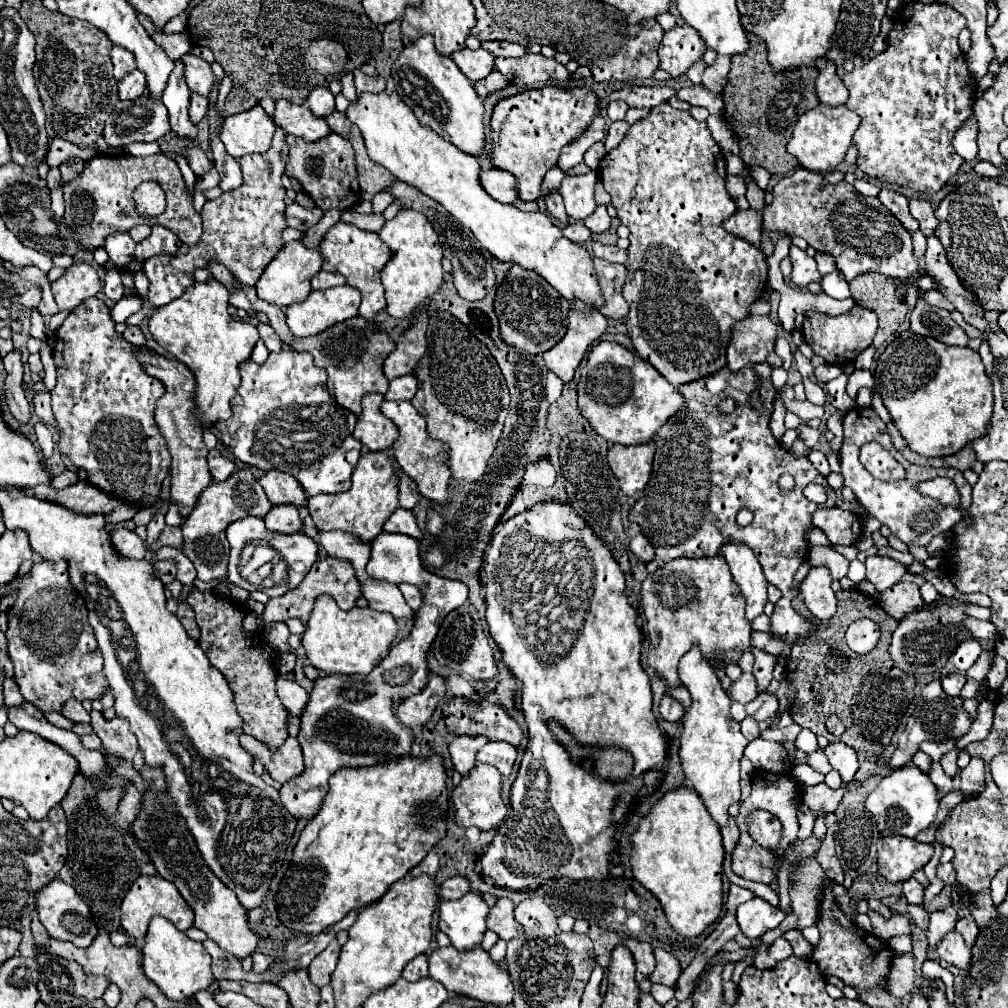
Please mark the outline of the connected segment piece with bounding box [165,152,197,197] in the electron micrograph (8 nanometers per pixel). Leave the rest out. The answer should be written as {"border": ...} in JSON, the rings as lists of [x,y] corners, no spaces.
{"border":[[[165,152],[165,154],[168,154],[168,156],[172,156],[176,162],[178,162],[178,166],[180,168],[180,171],[182,172],[182,175],[184,176],[185,182],[186,182],[186,188],[188,188],[188,192],[190,192],[190,195],[193,197],[194,190],[195,190],[195,182],[197,179],[197,176],[194,174],[194,172],[190,169],[187,160],[174,152]]]}

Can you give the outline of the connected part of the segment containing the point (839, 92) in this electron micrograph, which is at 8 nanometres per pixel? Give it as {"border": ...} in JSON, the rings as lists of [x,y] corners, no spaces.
{"border":[[[830,60],[824,68],[820,68],[820,74],[816,80],[816,92],[818,92],[820,102],[828,106],[842,106],[848,100],[848,90],[838,78],[836,68],[834,64],[830,64]]]}

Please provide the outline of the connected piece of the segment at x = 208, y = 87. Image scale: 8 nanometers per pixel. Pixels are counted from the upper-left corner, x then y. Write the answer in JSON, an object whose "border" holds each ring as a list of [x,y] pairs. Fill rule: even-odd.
{"border":[[[184,54],[182,62],[186,64],[186,84],[190,86],[190,90],[208,98],[216,88],[216,78],[210,70],[210,64],[192,54]]]}

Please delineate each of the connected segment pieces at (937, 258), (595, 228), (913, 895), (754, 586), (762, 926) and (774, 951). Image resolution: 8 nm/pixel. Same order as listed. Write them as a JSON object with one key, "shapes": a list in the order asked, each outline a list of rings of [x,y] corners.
{"shapes":[[[[934,234],[928,238],[928,248],[926,248],[926,254],[924,254],[924,262],[926,262],[928,276],[936,282],[936,290],[944,298],[948,298],[958,312],[962,312],[964,320],[970,326],[978,328],[982,332],[982,336],[986,332],[1000,332],[998,322],[988,322],[984,318],[986,310],[982,308],[978,296],[962,284],[962,280],[958,278],[954,266],[950,264],[950,260],[946,256],[946,248],[942,248],[940,240]]],[[[598,206],[598,208],[594,210],[594,214],[584,220],[584,224],[586,224],[592,232],[596,232],[596,234],[606,232],[606,230],[610,228],[610,216],[608,216],[608,212],[606,212],[606,206]]],[[[908,878],[902,882],[902,894],[906,896],[908,904],[922,904],[922,892],[924,892],[924,886],[918,880]]],[[[724,544],[722,554],[730,566],[734,582],[746,598],[746,620],[752,624],[752,620],[762,614],[768,602],[768,580],[750,548],[742,544]]],[[[758,896],[740,904],[736,916],[742,934],[748,938],[760,938],[764,932],[776,928],[784,920],[784,912],[778,906],[772,906]]],[[[777,938],[774,944],[768,948],[768,954],[776,961],[780,961],[792,956],[792,948],[784,938]]]]}

